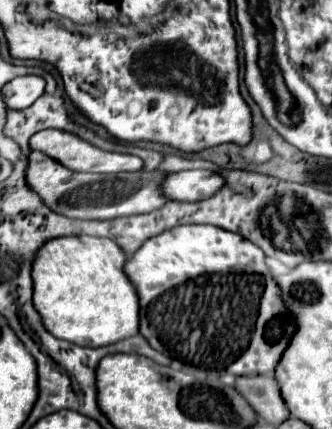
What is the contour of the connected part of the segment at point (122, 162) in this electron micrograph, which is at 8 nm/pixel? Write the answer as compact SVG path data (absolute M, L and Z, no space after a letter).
M40 130L36 132L32 138L30 138L30 146L32 150L40 150L44 154L48 154L50 158L54 158L56 162L64 164L66 168L70 170L76 170L76 172L102 172L102 174L114 174L114 172L136 172L136 170L142 170L144 162L142 158L138 156L132 156L132 154L120 154L120 152L108 152L108 150L102 150L94 144L90 144L88 140L80 138L78 134L72 134L72 132L66 132L66 130Z

